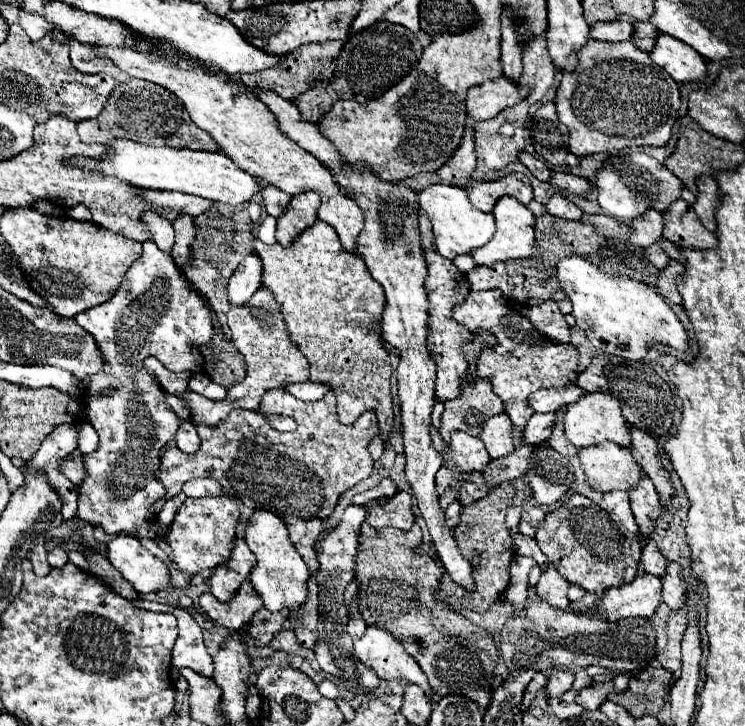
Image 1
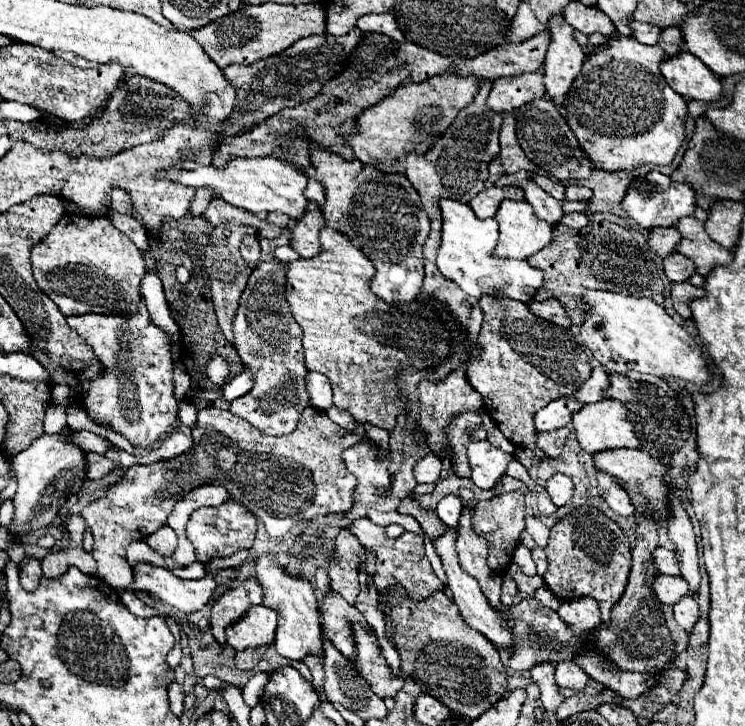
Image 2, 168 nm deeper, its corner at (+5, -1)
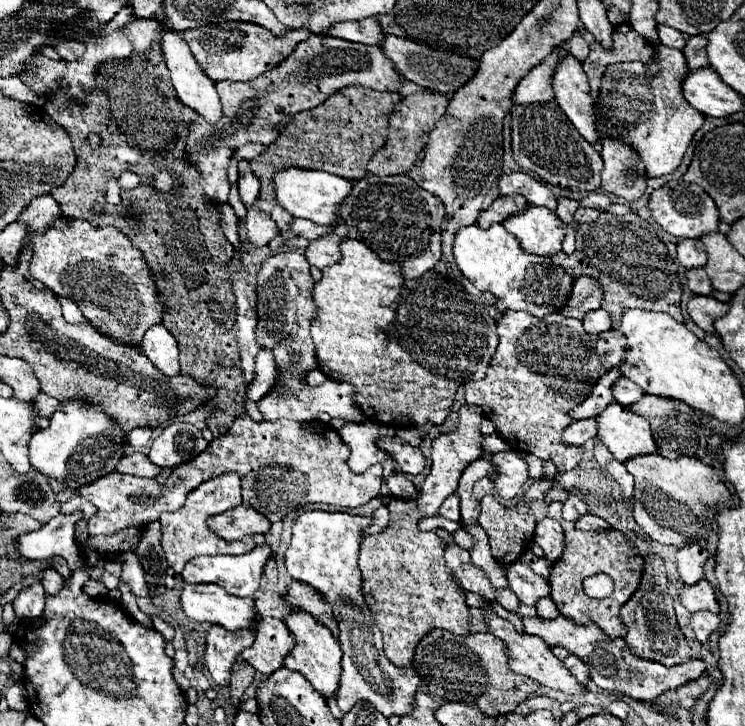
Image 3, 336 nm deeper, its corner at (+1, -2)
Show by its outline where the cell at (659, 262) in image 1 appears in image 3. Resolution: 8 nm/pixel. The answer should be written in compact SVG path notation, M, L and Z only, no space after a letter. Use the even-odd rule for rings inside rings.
M704 268L688 270L686 278L688 278L688 288L690 288L694 294L708 296L708 294L712 294L712 292L714 292L712 282L710 282L710 278L708 278L708 274L706 274L706 270L704 270Z

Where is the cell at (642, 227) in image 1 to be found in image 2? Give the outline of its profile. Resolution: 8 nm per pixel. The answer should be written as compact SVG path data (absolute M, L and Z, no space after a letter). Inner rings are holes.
M672 227L648 231L648 247L652 247L654 253L660 257L668 257L672 251L676 251L678 241L680 241L680 233Z

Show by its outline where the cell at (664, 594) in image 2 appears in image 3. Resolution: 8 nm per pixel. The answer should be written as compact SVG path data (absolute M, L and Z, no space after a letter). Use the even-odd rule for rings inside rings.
M700 580L694 586L684 586L680 590L680 602L690 612L700 612L700 610L708 610L708 612L714 612L714 614L720 612L720 604L718 604L714 588L708 580Z

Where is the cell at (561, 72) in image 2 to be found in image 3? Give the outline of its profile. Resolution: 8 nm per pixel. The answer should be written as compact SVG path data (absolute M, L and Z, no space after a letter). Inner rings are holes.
M566 56L556 66L552 86L554 86L556 102L570 118L570 122L576 126L580 136L590 144L600 142L600 132L596 130L594 102L590 96L588 78L582 70L582 64L576 58Z

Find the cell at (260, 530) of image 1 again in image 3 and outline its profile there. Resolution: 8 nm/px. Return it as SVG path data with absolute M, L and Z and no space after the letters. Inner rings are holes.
M292 610L290 616L286 618L286 626L288 630L294 634L296 638L296 646L294 650L286 656L284 666L288 670L300 672L312 686L314 690L322 696L322 698L334 698L336 690L340 686L340 674L342 674L342 648L338 644L338 640L334 640L334 636L330 634L330 630L322 624L318 624L310 614L300 612L300 610Z

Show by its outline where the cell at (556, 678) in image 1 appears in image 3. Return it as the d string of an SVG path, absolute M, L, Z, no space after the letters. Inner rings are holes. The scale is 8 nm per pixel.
M568 656L566 660L564 660L564 664L566 664L566 668L578 678L578 682L580 684L588 684L588 680L590 680L590 672L588 672L588 666L584 666L584 662L580 662L580 658L576 658L576 656Z

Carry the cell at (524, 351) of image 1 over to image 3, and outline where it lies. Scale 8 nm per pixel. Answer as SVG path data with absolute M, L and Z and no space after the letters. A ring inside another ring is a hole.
M508 310L498 320L498 336L500 344L486 378L480 382L464 384L466 404L482 408L484 416L494 422L498 436L510 446L510 450L534 454L540 460L552 460L560 472L576 468L576 464L582 460L582 446L568 444L562 436L562 432L574 422L568 412L588 398L598 378L606 372L590 336L582 328L582 322L562 314L536 318L528 312Z

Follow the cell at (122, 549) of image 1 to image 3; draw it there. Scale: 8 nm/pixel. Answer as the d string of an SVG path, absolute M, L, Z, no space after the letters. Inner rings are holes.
M186 584L182 588L182 608L192 620L218 624L230 632L252 628L260 620L252 596L236 598L216 584Z

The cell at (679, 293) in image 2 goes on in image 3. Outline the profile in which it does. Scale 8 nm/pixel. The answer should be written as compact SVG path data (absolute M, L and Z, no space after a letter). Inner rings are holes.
M694 296L688 302L688 314L694 320L694 324L698 324L704 332L716 334L714 330L714 322L716 318L722 318L728 312L728 304L718 302L712 296Z

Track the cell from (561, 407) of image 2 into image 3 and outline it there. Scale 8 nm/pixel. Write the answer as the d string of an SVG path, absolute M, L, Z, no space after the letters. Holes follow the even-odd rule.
M612 368L608 370L594 386L592 394L586 398L584 404L576 406L570 414L574 420L582 420L582 418L594 418L596 414L600 414L602 410L606 410L606 406L610 406L612 402L616 402L614 394L612 394L612 386L622 378L620 370Z

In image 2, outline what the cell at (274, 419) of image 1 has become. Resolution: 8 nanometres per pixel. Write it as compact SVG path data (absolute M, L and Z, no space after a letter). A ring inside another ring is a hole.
M278 259L262 261L252 271L248 285L240 297L234 317L234 347L242 363L254 375L254 387L230 403L230 411L250 421L264 435L288 435L296 429L302 409L310 405L304 389L304 353L302 353L302 329L296 325L284 291L286 271Z

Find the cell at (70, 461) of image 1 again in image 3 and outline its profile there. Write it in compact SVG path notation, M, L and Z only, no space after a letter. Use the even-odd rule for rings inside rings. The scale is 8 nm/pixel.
M136 452L132 456L126 456L124 460L120 460L120 466L116 470L118 472L124 472L124 474L136 474L136 476L148 476L148 478L156 478L160 474L160 468L156 468L140 452Z

